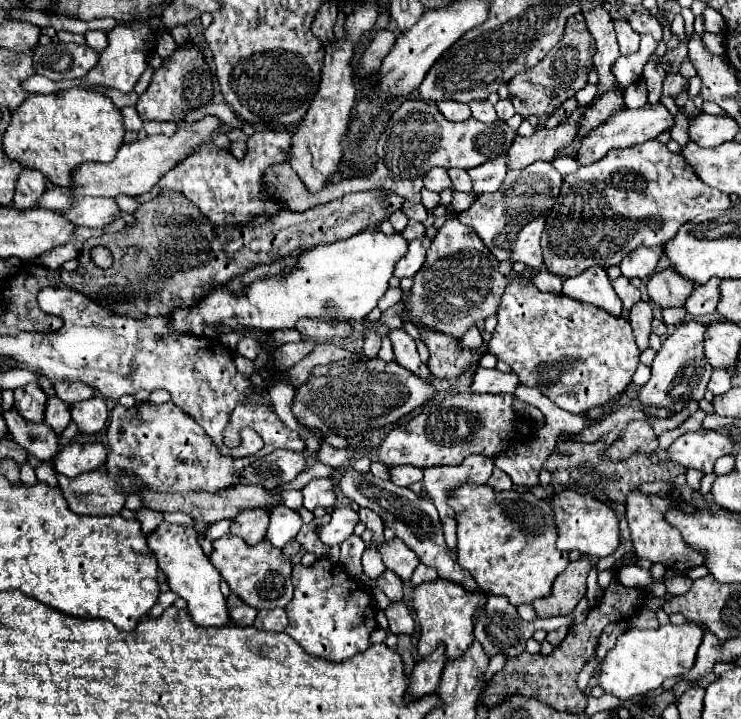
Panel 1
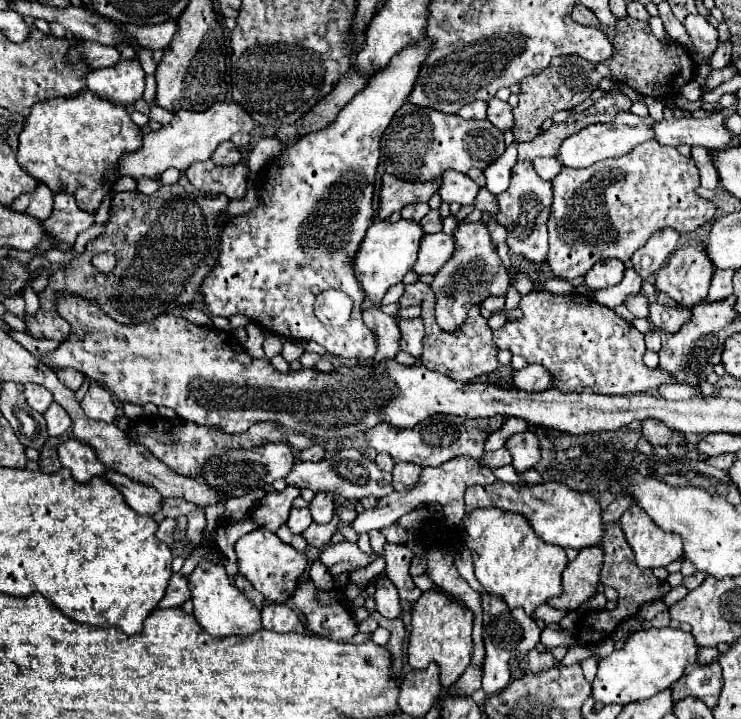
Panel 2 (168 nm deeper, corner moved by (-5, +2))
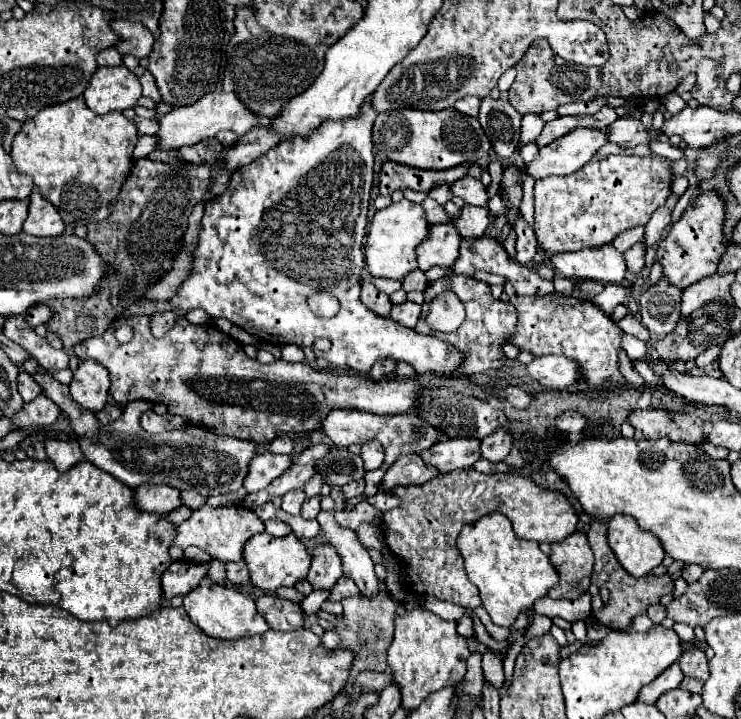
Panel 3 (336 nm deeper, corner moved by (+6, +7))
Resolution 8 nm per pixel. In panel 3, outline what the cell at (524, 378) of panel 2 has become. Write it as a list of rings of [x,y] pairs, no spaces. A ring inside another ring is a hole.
[[[537,356],[527,364],[527,372],[549,390],[565,390],[581,380],[579,364],[565,356]]]

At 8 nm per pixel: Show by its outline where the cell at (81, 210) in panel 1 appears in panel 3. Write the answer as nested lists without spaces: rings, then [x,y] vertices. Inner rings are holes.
[[[37,190],[29,198],[29,216],[23,222],[23,232],[31,236],[59,236],[65,230],[57,210]]]

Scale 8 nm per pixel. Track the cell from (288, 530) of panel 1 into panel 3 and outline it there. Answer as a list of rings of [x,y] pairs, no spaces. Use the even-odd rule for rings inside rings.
[[[291,490],[283,496],[283,510],[289,512],[289,514],[299,514],[301,510],[301,504],[305,500],[305,492],[303,490]]]

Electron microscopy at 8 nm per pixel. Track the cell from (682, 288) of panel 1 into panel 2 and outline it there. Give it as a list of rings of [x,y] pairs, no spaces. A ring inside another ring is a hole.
[[[690,241],[690,245],[686,245],[682,249],[676,249],[668,257],[666,265],[658,271],[654,285],[656,285],[658,291],[670,295],[676,303],[692,309],[694,305],[704,301],[704,297],[708,293],[708,281],[712,279],[712,273],[714,273],[714,269],[712,269],[712,263],[708,261],[708,257],[704,257],[704,247],[696,241]]]

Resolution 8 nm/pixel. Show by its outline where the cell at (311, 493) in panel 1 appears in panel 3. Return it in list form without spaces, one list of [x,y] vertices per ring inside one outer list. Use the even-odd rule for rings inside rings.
[[[313,496],[313,498],[307,498],[307,500],[305,500],[305,504],[303,504],[303,508],[301,508],[301,516],[307,518],[307,520],[311,520],[311,518],[317,516],[319,510],[321,510],[321,508],[319,508],[319,496]]]

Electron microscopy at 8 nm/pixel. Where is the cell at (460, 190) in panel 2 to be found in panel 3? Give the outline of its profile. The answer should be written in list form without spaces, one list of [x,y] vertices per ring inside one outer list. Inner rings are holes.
[[[465,176],[457,182],[453,182],[451,192],[453,192],[453,196],[461,196],[471,206],[487,206],[487,202],[489,202],[487,188],[481,184],[481,180],[475,180],[471,176]]]

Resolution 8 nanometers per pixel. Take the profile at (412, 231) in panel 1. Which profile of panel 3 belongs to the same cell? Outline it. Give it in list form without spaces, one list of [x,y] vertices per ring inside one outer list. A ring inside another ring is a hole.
[[[425,198],[425,202],[423,202],[423,206],[425,206],[425,212],[427,212],[427,220],[429,220],[429,224],[439,224],[439,222],[449,222],[449,216],[447,216],[447,212],[443,210],[443,206],[441,204],[437,204],[433,198]]]

